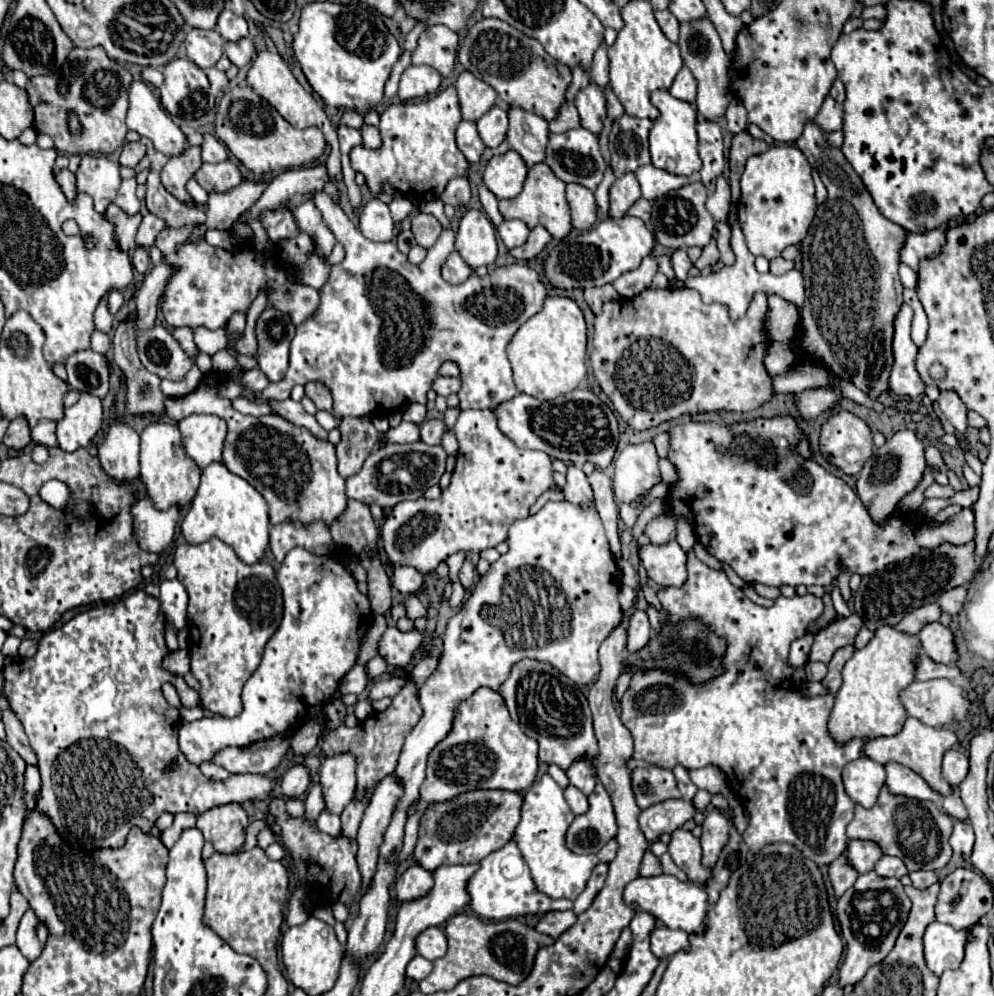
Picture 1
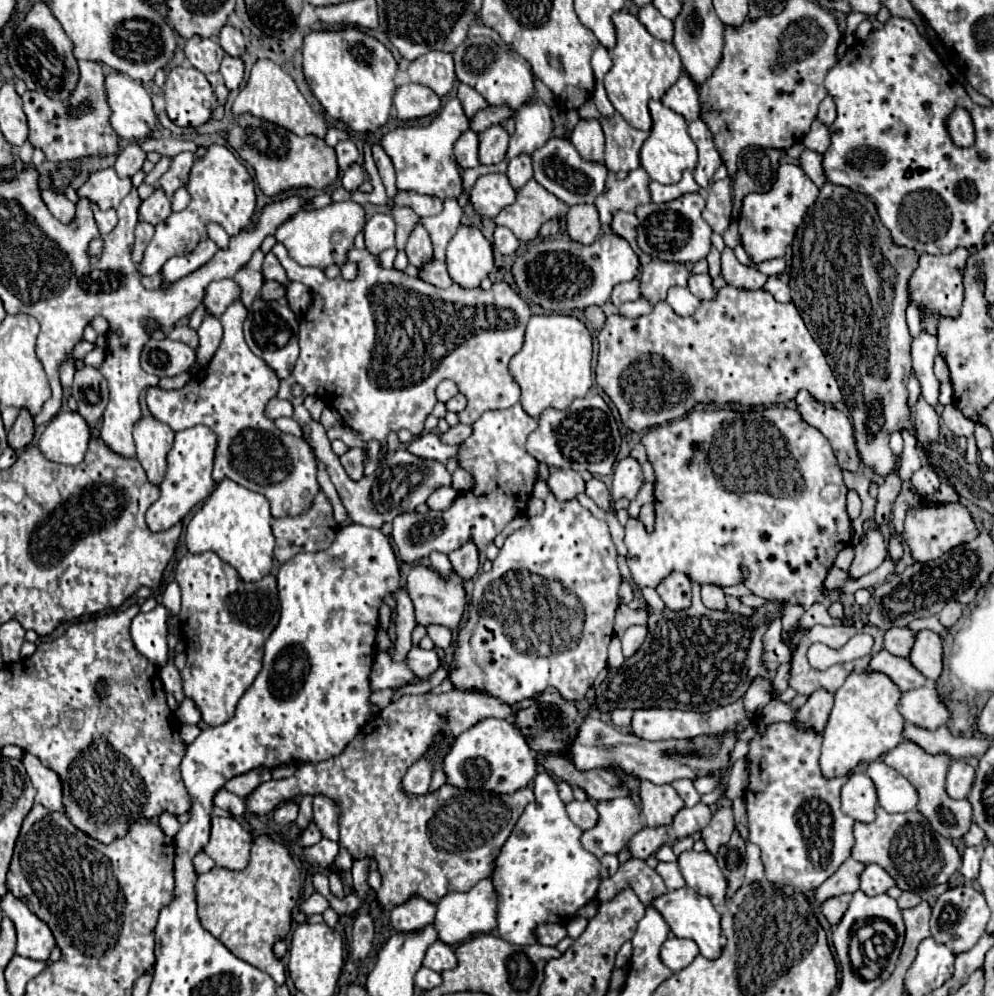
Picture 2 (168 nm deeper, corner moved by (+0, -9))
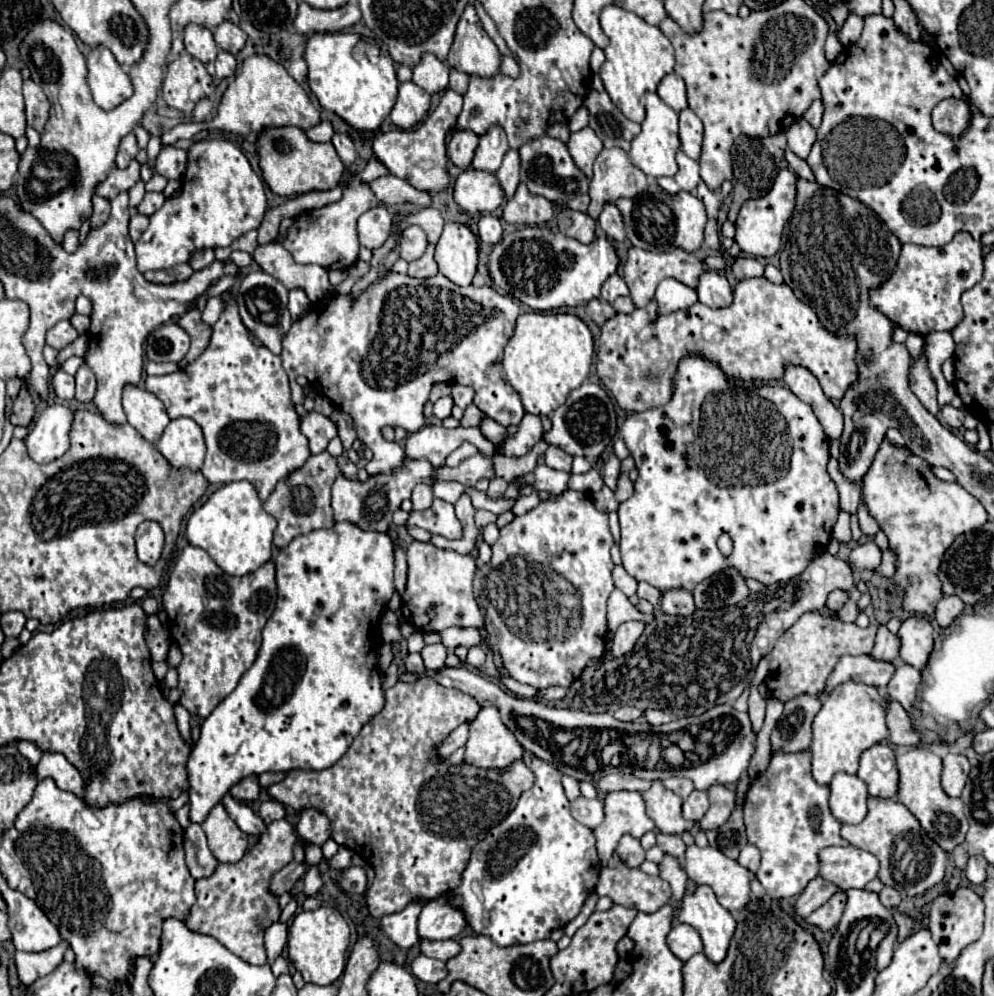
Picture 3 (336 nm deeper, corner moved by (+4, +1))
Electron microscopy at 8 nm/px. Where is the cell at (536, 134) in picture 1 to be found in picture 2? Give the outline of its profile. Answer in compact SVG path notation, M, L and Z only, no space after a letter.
M522 153L522 155L516 155L508 161L508 167L506 167L506 175L512 183L514 189L520 189L526 185L526 181L532 179L534 175L534 169L532 169L532 157Z

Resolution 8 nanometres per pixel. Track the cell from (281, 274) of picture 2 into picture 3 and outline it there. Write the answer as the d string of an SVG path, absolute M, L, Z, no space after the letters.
M280 241L258 245L252 257L286 289L302 289L312 303L320 303L334 293L334 287L328 281L328 271L324 267L294 263L290 251L286 251Z

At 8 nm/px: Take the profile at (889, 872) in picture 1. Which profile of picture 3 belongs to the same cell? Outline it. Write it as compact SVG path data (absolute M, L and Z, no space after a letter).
M854 845L826 847L818 853L820 871L818 875L836 885L840 891L862 889L868 881L878 875L878 859L864 849Z

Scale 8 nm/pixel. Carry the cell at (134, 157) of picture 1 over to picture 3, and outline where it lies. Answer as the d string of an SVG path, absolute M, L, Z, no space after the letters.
M134 133L126 135L126 139L122 139L120 147L118 147L118 155L116 155L116 167L118 169L126 169L128 163L136 157L138 153L138 145L136 145L136 137Z

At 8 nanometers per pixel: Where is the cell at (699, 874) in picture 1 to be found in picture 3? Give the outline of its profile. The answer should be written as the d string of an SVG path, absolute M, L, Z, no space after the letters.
M690 845L686 849L686 875L698 885L712 887L718 895L718 903L728 911L742 911L750 903L750 881L754 879L754 873L714 847Z

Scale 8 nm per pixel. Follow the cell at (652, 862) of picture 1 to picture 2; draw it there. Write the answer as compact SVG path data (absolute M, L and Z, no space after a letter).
M630 859L614 873L614 877L608 877L600 883L598 901L604 903L612 899L626 885L634 889L634 893L644 905L648 905L654 897L666 893L666 885L662 877L656 873L656 869L652 869L644 859Z

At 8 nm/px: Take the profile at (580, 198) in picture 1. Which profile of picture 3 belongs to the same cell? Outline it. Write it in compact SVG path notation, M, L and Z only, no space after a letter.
M568 207L558 211L558 227L564 235L578 239L580 243L592 243L594 241L594 231L596 231L596 221L580 211L572 211Z

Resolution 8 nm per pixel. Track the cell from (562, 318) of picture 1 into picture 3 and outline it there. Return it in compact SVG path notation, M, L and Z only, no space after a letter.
M524 313L516 321L516 331L504 349L504 371L508 383L520 395L522 405L532 415L550 415L560 407L572 389L578 389L590 373L594 339L582 319L570 313Z

